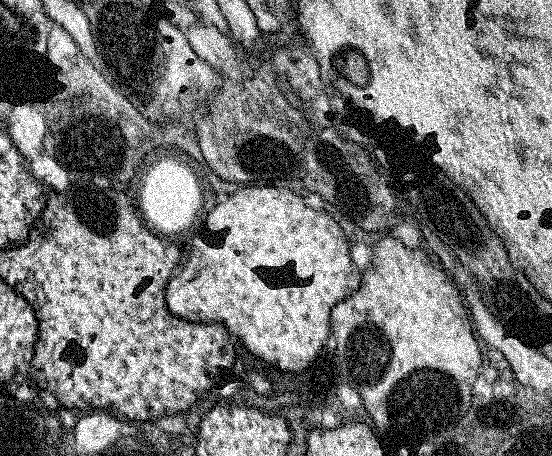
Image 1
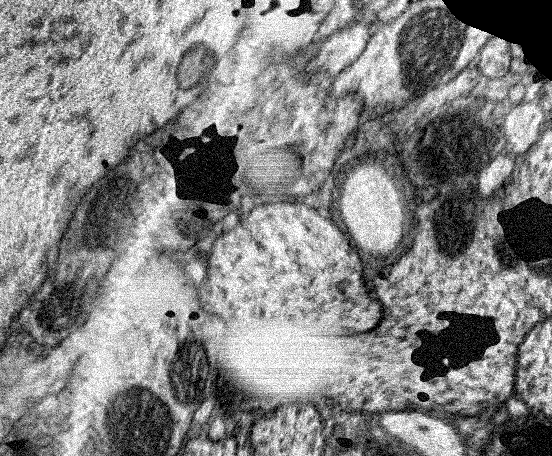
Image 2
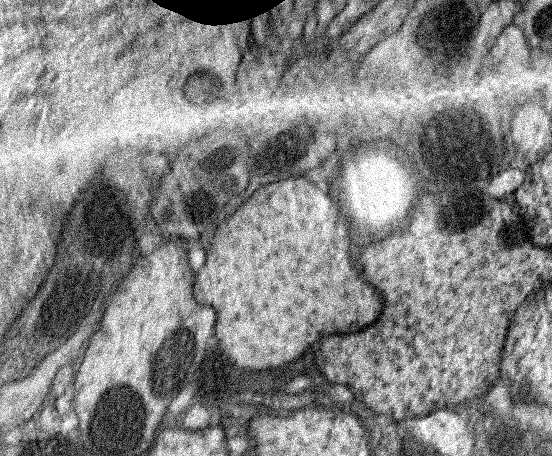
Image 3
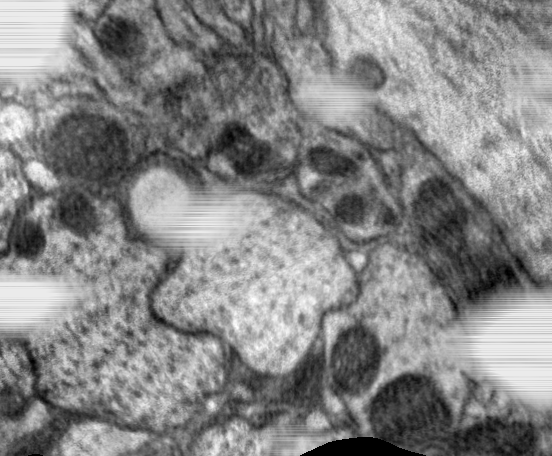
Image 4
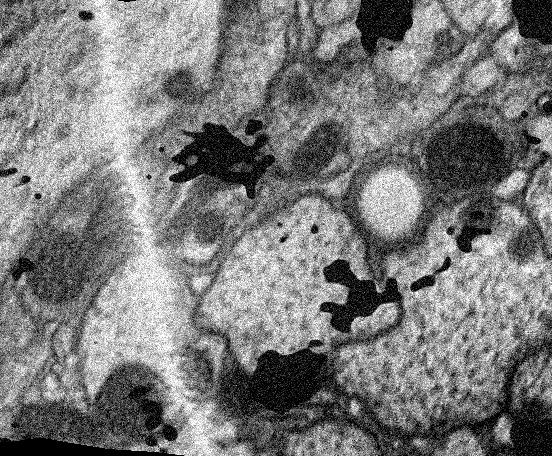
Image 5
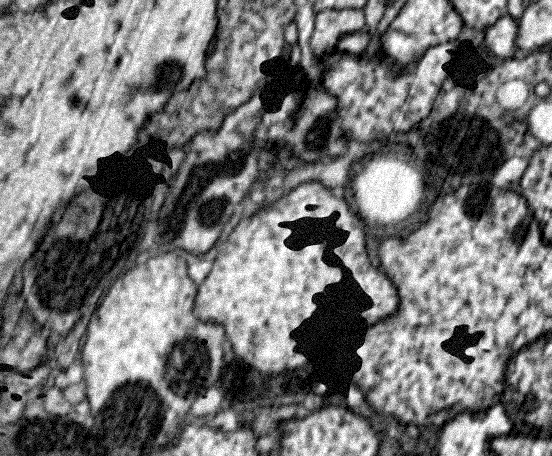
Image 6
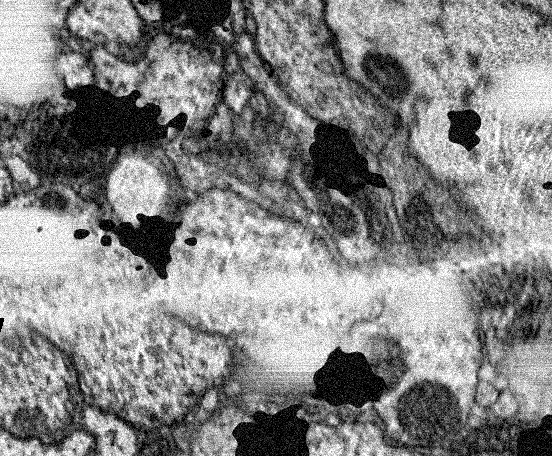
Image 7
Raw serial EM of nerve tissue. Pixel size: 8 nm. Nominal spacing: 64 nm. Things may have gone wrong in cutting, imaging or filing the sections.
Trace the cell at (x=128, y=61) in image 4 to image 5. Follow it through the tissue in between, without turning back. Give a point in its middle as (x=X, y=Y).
(x=429, y=37)

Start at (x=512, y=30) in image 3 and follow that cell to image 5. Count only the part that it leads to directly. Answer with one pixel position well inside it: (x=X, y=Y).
(x=484, y=74)

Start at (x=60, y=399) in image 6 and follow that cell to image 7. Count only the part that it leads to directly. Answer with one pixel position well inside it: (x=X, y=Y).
(x=507, y=406)

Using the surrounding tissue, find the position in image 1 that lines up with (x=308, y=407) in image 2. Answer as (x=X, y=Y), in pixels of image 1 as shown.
(x=218, y=413)

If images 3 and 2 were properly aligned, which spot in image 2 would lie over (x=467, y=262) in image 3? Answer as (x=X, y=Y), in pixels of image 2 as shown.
(x=469, y=288)

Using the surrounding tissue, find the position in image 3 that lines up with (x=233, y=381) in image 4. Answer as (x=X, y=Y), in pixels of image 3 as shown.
(x=316, y=375)

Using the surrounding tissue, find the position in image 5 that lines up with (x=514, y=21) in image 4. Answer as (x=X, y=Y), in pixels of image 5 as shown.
(x=38, y=20)

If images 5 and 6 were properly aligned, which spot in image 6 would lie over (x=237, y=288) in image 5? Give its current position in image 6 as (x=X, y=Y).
(x=234, y=276)

